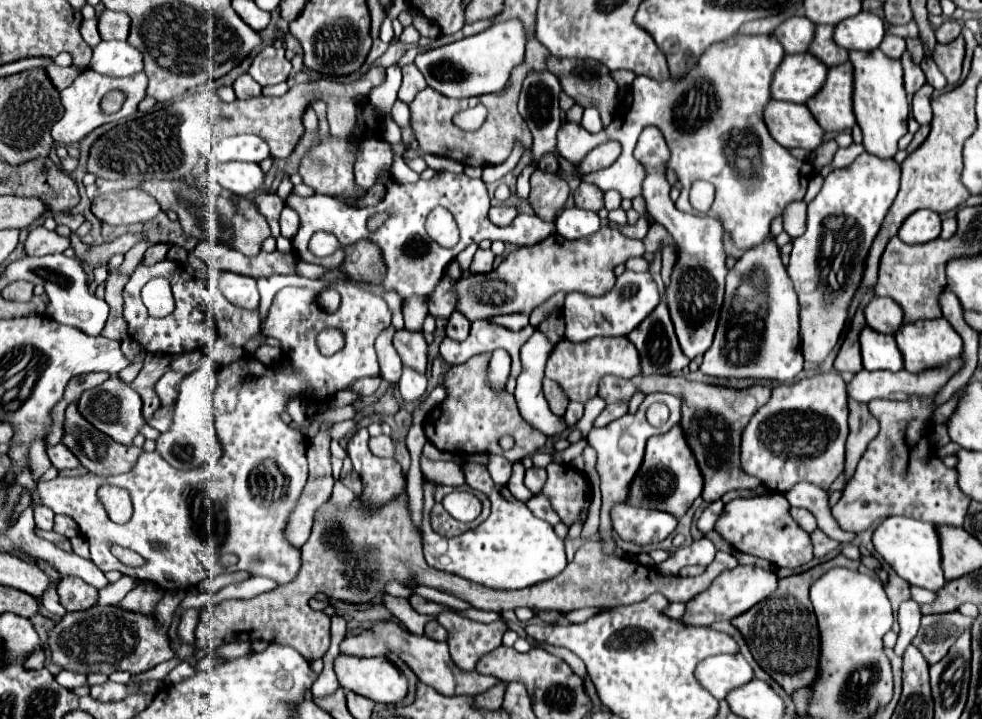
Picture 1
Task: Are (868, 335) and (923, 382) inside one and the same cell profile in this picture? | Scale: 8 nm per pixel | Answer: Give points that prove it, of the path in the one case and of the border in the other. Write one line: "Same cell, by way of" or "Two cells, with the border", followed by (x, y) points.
Two cells, with the border (864, 370), (887, 370), (892, 371), (893, 373), (898, 373), (904, 370)

